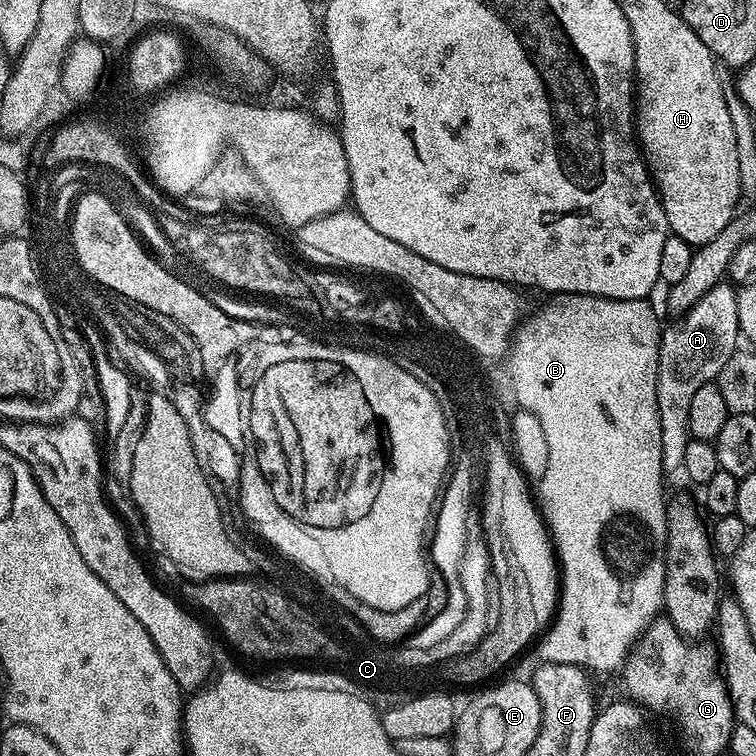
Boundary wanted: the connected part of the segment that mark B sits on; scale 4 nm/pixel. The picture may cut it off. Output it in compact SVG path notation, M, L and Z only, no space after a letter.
M564 294L559 298L552 298L545 308L540 308L532 317L529 315L517 327L510 343L511 352L509 360L506 363L506 369L512 375L512 392L516 395L516 400L523 411L529 412L542 424L542 434L546 436L546 446L548 447L548 461L546 462L546 474L538 481L540 488L540 496L538 495L538 504L542 509L542 515L546 521L546 527L550 533L551 539L554 541L555 551L558 553L558 568L562 573L562 587L558 592L558 607L554 613L554 619L551 621L550 627L543 633L540 644L540 660L545 664L578 664L585 670L596 672L612 672L623 669L624 661L630 655L630 649L637 640L640 639L640 633L657 619L658 613L661 611L664 603L664 579L666 578L666 538L668 537L668 527L666 526L666 495L664 496L664 479L666 473L662 466L662 426L658 422L658 358L660 357L660 334L662 331L662 323L656 317L654 309L648 305L647 299L642 300L611 300L610 298L602 298L601 296L581 296L579 294Z

